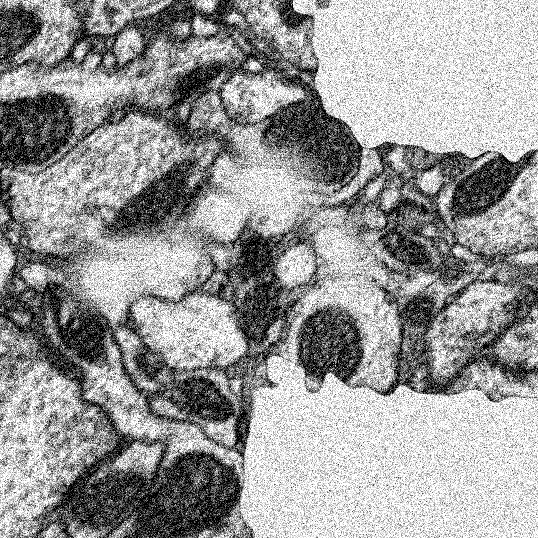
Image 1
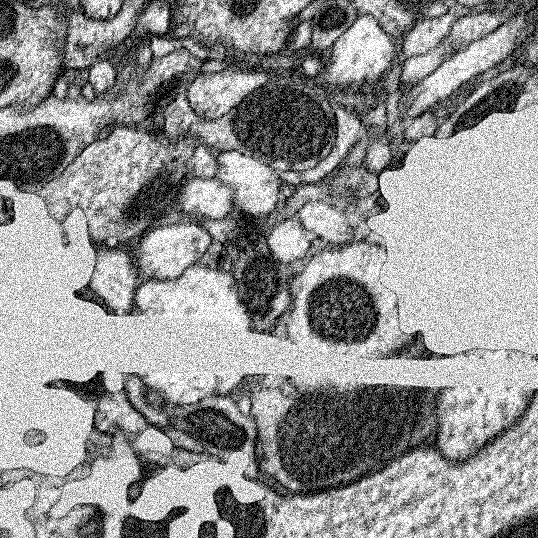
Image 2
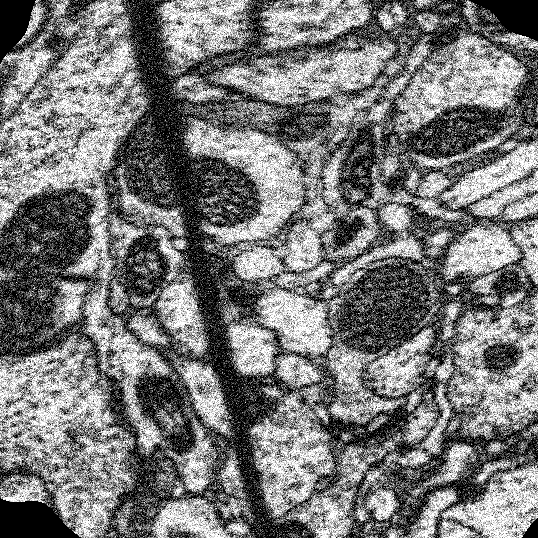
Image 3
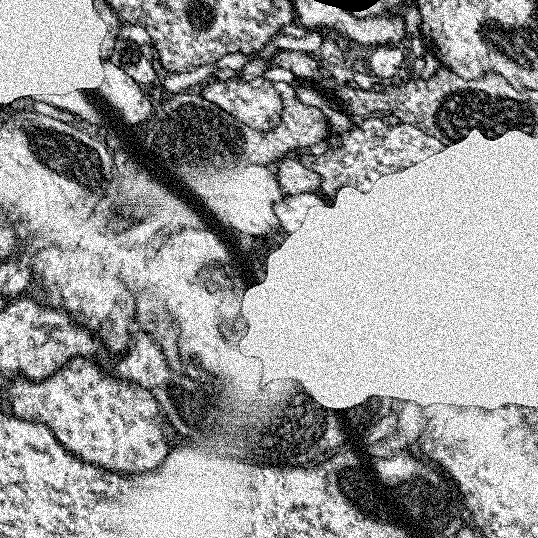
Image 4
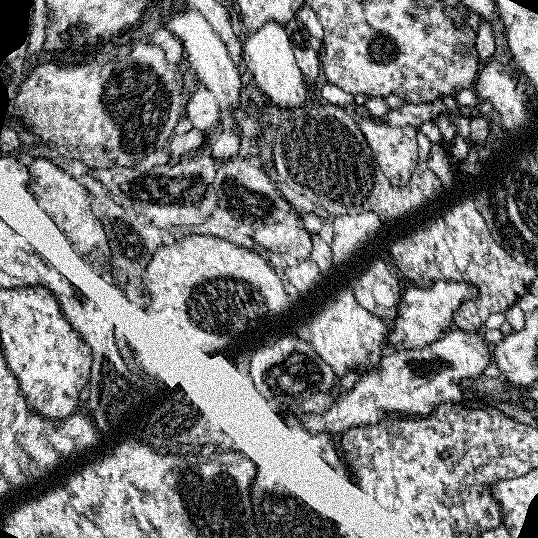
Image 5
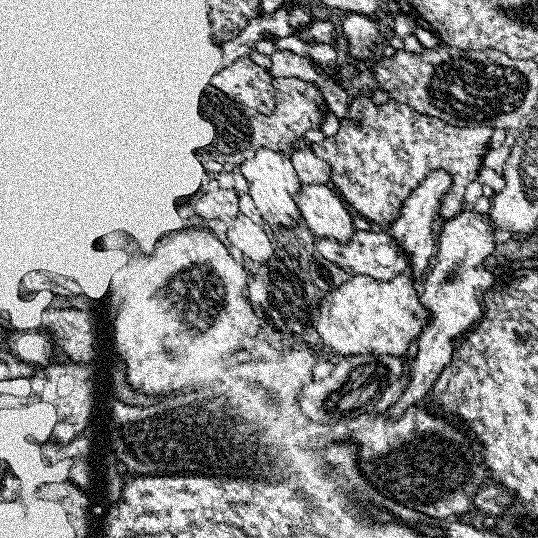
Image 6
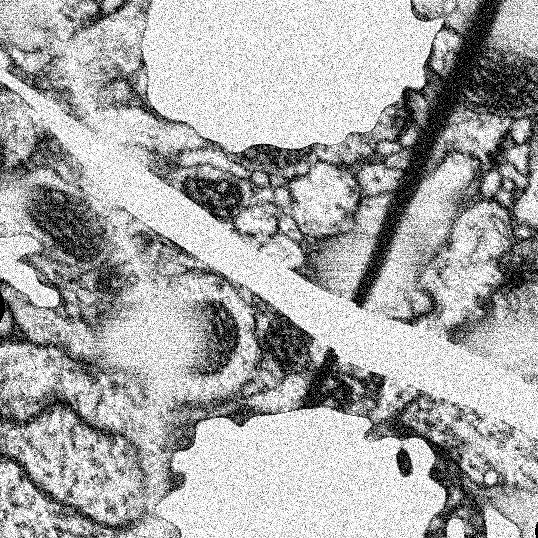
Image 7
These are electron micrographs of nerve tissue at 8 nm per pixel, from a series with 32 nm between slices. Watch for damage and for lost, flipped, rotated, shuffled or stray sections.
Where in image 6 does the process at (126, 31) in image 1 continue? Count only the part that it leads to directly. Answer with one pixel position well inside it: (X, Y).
(361, 30)

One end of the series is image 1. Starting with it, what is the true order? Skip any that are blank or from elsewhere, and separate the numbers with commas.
1, 2, 3, 4, 5, 6, 7

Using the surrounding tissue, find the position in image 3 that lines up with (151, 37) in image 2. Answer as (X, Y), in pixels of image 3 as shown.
(441, 457)

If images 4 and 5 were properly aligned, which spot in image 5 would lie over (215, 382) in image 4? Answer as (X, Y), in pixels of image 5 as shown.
(140, 377)

